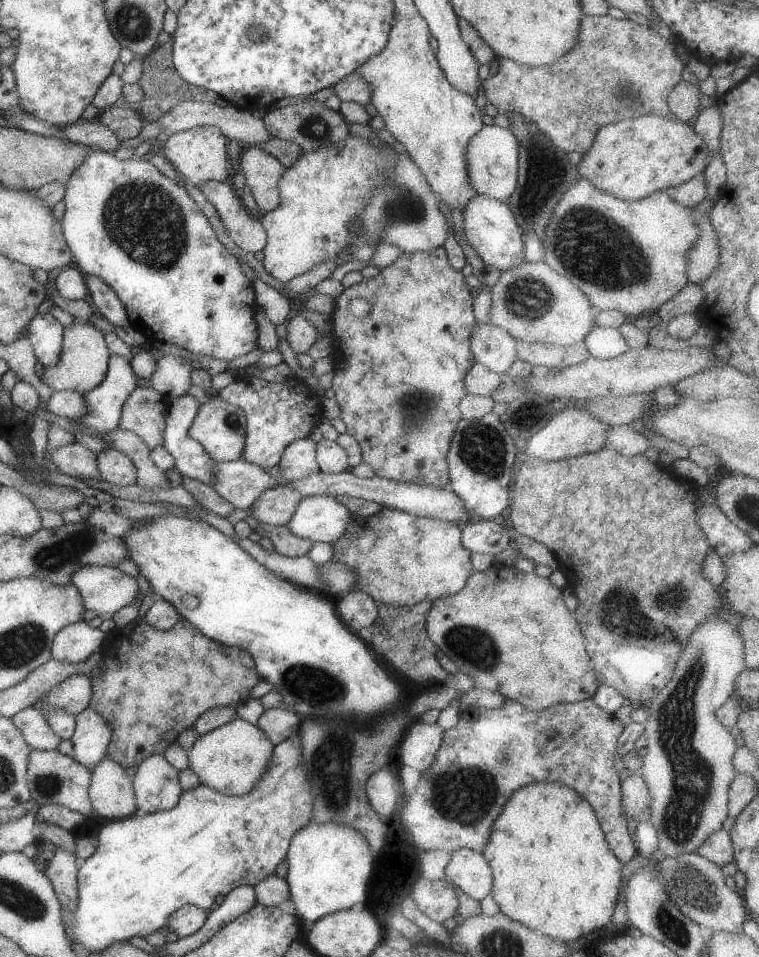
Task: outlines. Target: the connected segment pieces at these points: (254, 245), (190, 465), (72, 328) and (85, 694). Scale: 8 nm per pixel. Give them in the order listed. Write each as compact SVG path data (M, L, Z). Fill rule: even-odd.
M205 181L199 183L197 188L215 207L227 229L228 237L243 252L255 254L257 250L262 250L266 243L266 232L260 219L250 215L231 186L225 181Z
M187 394L175 397L170 400L168 409L164 416L164 431L162 432L162 445L173 457L172 468L176 468L183 477L189 477L199 482L212 486L212 458L204 451L204 448L188 434L188 428L198 411L200 402Z
M73 322L63 327L60 357L57 364L43 367L42 381L53 391L77 391L83 394L103 380L110 352L103 332L91 323Z
M75 673L59 683L53 691L45 693L31 706L43 716L49 709L63 709L76 715L87 708L90 699L90 678L83 673Z

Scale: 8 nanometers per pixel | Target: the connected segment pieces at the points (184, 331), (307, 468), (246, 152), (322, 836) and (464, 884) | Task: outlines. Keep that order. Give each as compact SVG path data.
M103 151L90 152L83 162L71 173L66 182L63 195L65 205L62 221L60 222L61 232L65 239L65 244L71 253L72 263L84 274L101 278L109 288L119 297L123 303L130 320L130 326L143 334L146 339L159 345L164 342L175 344L179 348L185 348L192 354L198 356L213 356L217 359L231 361L238 356L249 352L256 344L256 322L254 314L257 304L254 299L252 283L245 278L238 260L229 254L229 251L217 240L209 221L193 202L188 192L183 188L183 184L167 179L155 166L149 163L147 157L130 158L124 161L117 160L112 153Z
M308 437L288 444L281 453L278 468L282 478L287 481L304 479L320 470L315 462L316 443Z
M246 146L239 154L240 172L261 212L270 211L279 202L277 181L285 167L269 153L257 146Z
M309 821L298 828L291 837L284 860L288 864L285 880L290 892L287 908L293 912L300 925L307 928L326 914L351 909L357 907L357 904L361 904L365 900L367 880L369 880L369 874L373 868L371 866L372 856L373 852L367 839L349 825Z
M470 848L450 852L450 861L444 868L445 878L463 894L478 902L490 893L492 870L482 853Z

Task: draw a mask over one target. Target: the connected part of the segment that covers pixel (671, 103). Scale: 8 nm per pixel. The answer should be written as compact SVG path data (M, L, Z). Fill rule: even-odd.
M681 79L670 91L666 98L671 116L681 122L691 124L696 118L699 106L698 85Z

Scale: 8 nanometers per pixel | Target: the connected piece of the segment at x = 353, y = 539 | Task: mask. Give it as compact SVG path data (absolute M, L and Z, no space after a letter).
M382 507L372 515L355 516L353 520L347 519L343 534L330 543L332 550L330 560L349 567L356 576L348 591L364 592L376 604L385 603L402 607L425 599L432 602L436 598L459 592L466 583L467 577L475 571L470 561L471 553L461 544L460 534L461 529L455 523L416 518L397 509Z

